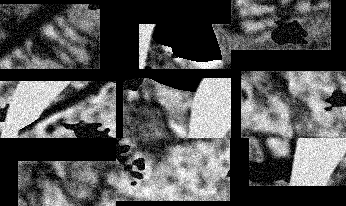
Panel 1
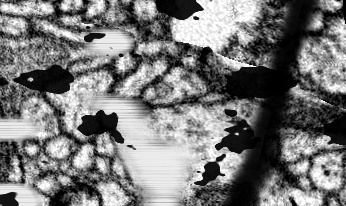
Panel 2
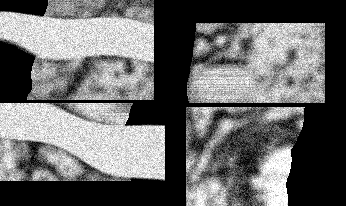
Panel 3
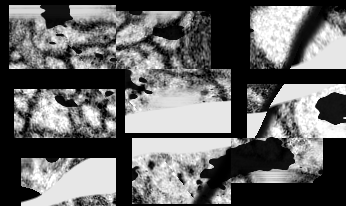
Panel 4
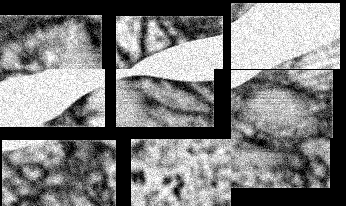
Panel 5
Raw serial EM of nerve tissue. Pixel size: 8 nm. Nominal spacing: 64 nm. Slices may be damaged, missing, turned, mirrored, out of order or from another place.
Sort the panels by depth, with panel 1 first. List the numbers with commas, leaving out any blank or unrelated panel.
1, 5, 3, 4, 2

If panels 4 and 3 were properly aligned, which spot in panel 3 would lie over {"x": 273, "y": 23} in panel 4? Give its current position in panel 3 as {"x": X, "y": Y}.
{"x": 269, "y": 153}

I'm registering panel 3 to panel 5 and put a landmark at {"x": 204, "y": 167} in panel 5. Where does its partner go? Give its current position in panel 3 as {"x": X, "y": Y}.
{"x": 285, "y": 63}

